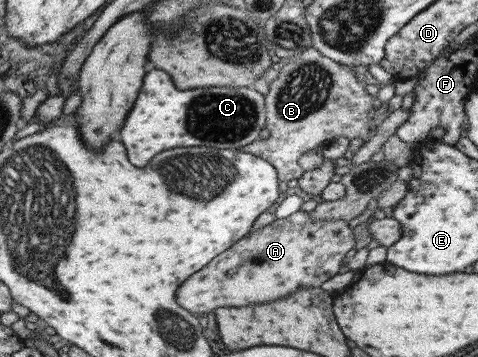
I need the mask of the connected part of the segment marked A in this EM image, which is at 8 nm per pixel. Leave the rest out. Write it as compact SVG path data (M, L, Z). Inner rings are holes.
M301 210L290 217L249 232L227 251L217 255L207 267L197 271L177 289L177 303L201 314L219 307L243 307L249 303L267 303L281 299L301 287L319 287L338 274L354 252L353 229L345 220L313 220Z

